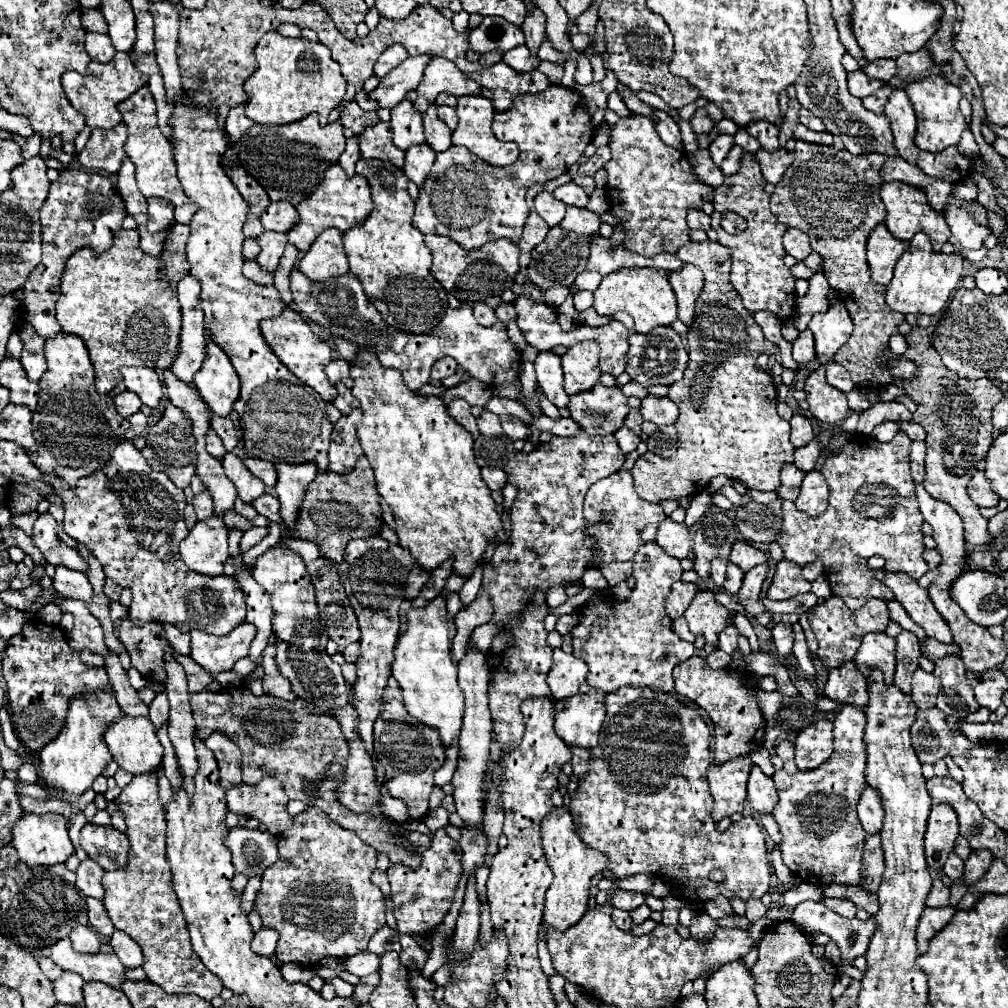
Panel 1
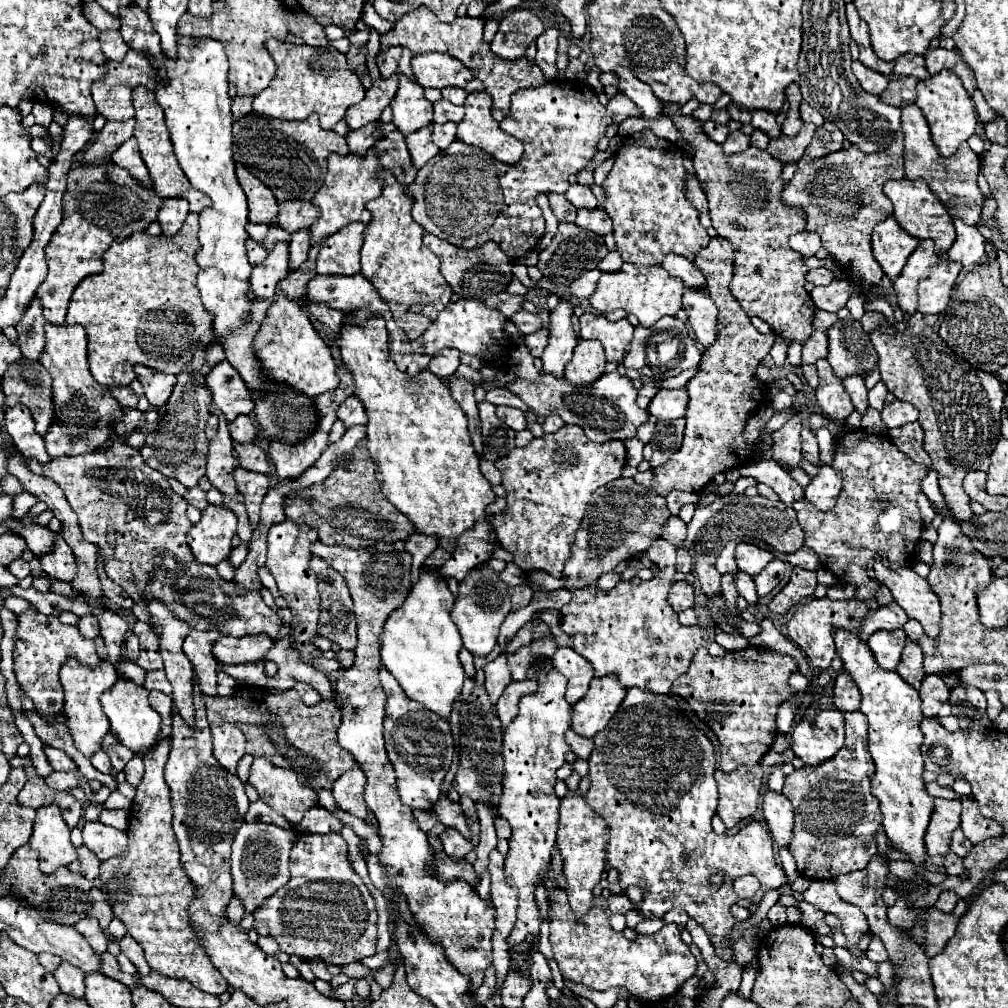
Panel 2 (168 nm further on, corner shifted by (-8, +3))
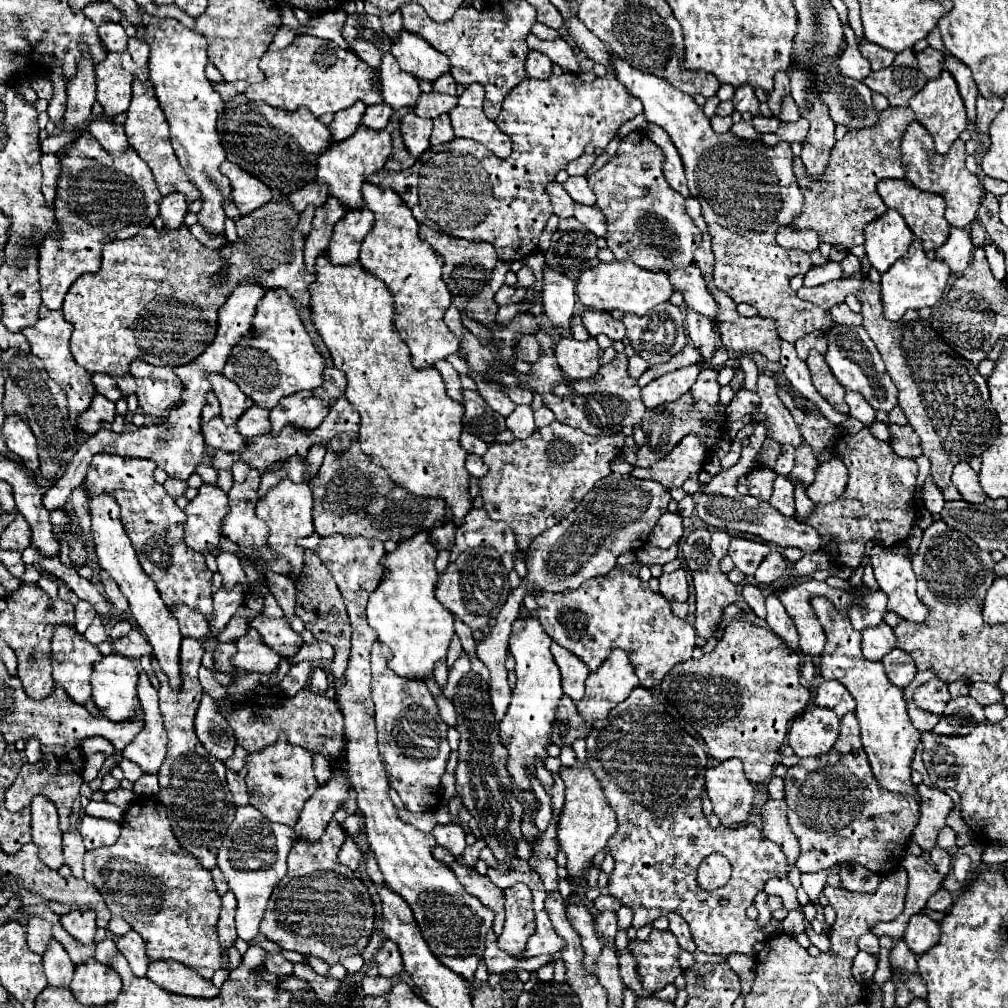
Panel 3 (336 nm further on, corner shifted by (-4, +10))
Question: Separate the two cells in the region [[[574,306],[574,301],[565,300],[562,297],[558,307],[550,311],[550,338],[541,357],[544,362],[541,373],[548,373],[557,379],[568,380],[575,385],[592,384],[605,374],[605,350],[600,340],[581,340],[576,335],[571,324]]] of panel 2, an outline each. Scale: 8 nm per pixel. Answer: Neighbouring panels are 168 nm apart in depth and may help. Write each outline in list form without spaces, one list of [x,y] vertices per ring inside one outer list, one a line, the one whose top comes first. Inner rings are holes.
[[[562,297],[558,307],[550,311],[550,338],[541,357],[544,362],[541,373],[548,373],[557,379],[565,379],[566,365],[570,362],[579,341],[571,324],[574,306],[574,301]]]
[[[579,339],[565,369],[565,380],[571,384],[586,385],[605,374],[605,350],[600,340]]]

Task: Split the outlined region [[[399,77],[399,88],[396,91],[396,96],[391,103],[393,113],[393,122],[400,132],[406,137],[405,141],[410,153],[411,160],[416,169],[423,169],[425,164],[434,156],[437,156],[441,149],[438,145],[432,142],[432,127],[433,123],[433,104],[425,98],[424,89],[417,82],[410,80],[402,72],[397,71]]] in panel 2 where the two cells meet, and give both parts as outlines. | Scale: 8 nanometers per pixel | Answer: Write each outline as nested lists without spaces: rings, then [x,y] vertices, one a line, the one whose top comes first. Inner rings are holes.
[[[397,71],[399,88],[391,103],[393,122],[404,136],[433,123],[433,104],[425,98],[424,89]]]
[[[427,126],[420,128],[420,131],[405,136],[410,157],[416,169],[423,169],[431,158],[434,158],[441,152],[438,145],[432,142],[431,133],[432,127]]]

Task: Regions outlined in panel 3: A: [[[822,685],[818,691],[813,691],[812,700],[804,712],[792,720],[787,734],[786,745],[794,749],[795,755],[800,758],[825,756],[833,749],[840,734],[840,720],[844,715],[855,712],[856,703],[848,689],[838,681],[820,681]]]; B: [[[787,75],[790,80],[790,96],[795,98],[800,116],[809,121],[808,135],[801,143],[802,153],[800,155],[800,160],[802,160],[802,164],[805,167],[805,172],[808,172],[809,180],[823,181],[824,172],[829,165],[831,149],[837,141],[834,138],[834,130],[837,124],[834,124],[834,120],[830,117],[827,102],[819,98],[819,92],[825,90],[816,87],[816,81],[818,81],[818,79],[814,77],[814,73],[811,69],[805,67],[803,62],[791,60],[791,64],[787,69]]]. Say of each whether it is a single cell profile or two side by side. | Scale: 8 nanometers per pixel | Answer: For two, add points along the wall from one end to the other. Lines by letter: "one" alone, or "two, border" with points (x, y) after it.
A: two, border (810, 705), (829, 708), (840, 719)
B: one

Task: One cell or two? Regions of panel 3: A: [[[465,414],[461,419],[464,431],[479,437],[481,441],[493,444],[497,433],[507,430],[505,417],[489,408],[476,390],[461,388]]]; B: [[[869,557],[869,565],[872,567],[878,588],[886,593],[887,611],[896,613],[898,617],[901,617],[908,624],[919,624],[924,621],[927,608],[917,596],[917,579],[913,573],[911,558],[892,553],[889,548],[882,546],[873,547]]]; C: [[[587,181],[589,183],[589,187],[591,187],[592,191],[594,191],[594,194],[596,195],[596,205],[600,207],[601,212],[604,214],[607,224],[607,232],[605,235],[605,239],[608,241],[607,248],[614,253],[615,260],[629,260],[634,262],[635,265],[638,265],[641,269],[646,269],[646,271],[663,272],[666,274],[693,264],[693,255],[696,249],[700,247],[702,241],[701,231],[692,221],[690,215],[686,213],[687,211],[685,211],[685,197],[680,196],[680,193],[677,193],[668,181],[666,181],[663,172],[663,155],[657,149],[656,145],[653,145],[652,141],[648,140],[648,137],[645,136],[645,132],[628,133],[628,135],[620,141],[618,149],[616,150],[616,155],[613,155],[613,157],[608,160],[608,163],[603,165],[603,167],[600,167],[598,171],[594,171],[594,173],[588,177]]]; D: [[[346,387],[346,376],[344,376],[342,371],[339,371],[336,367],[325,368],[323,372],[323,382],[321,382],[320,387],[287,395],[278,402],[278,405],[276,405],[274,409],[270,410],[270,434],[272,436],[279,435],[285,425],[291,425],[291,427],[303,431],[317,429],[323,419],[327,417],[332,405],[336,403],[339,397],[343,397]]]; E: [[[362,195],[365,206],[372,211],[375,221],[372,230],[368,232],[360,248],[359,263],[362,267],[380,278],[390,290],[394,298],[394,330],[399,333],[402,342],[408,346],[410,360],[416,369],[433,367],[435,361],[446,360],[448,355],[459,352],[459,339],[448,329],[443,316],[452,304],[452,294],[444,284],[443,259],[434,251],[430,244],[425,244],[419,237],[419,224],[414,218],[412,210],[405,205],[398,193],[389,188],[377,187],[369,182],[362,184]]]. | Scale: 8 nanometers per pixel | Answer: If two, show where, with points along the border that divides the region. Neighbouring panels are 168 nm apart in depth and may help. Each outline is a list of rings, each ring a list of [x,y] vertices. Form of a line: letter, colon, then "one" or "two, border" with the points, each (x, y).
A: one
B: one
C: one
D: one
E: one

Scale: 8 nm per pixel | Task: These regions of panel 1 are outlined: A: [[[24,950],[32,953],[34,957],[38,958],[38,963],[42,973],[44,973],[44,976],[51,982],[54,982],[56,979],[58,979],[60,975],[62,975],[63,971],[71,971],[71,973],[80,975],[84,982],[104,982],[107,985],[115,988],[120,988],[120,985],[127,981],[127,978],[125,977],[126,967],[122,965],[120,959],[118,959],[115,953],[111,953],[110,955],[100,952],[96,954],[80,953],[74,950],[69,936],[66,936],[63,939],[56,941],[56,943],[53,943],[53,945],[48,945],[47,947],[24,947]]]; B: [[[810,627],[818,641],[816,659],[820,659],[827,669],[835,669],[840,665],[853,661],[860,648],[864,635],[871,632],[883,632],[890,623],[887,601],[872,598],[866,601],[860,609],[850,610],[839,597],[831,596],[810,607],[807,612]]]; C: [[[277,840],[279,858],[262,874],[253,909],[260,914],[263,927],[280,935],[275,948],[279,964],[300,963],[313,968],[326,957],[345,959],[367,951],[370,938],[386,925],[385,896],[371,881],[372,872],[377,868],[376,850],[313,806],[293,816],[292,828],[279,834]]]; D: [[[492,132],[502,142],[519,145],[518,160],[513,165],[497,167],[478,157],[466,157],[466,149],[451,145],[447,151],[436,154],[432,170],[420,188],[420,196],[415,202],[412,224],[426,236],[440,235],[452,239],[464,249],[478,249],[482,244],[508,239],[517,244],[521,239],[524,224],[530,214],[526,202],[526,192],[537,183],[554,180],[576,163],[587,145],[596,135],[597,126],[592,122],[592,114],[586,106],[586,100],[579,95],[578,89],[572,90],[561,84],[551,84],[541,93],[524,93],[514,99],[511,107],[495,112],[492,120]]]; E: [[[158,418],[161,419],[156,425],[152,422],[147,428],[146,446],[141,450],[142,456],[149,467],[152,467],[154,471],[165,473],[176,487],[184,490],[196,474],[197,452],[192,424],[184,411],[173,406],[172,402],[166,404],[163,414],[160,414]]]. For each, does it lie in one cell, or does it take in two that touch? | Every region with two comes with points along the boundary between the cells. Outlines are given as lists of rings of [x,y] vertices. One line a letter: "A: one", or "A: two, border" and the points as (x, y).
A: two, border (38, 959), (40, 957), (49, 957), (63, 970)
B: one
C: one
D: one
E: one

